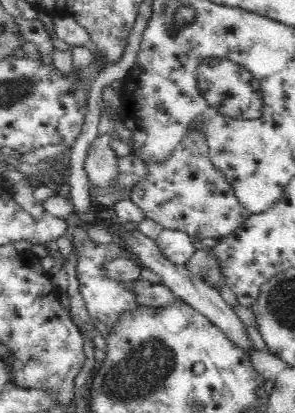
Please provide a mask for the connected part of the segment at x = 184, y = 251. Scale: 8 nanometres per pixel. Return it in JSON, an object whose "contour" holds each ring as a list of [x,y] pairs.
{"contour":[[[163,229],[154,239],[160,254],[173,265],[185,265],[195,252],[194,241],[181,230]]]}

